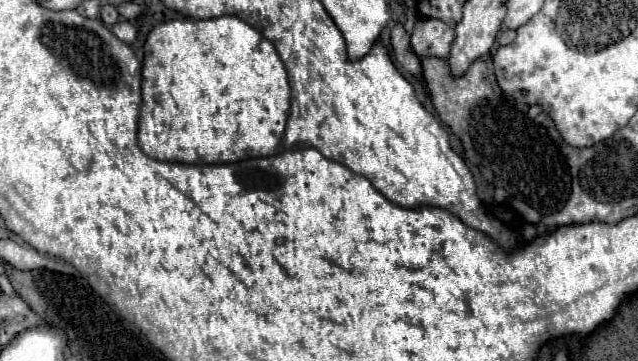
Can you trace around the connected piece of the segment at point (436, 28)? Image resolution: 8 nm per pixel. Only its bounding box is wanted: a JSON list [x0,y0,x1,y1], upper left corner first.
[410,19,454,59]

